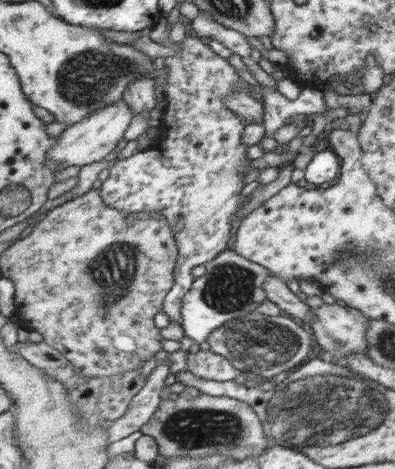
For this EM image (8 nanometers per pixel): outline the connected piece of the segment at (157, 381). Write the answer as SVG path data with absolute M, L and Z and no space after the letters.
M169 355L163 365L155 367L149 374L146 385L134 396L133 401L122 417L109 424L108 442L117 442L121 438L139 432L151 420L151 417L160 407L161 394L165 385L165 378L171 374Z

